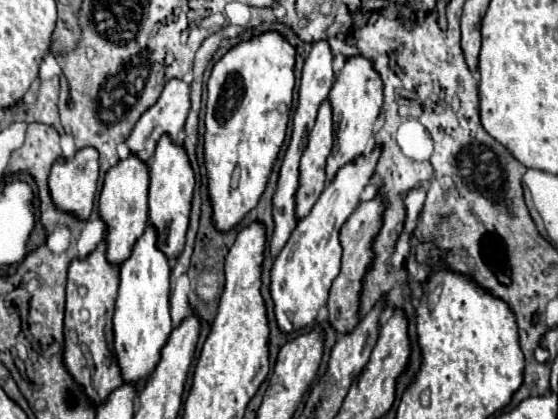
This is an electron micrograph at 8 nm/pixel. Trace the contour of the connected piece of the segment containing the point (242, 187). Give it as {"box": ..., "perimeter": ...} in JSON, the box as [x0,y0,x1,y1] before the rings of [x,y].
{"box":[205,31,295,231],"perimeter":[[[267,31],[233,45],[211,71],[207,81],[205,163],[213,203],[213,221],[219,231],[233,229],[257,205],[261,193],[265,191],[289,123],[289,109],[295,89],[295,55],[295,47],[283,35],[277,31]]]}

